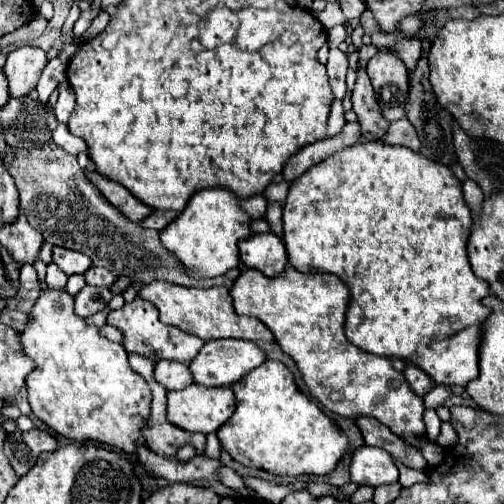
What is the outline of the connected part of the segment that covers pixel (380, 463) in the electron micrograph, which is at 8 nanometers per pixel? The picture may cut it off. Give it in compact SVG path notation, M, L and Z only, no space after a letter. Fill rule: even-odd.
M359 447L351 453L351 481L359 485L383 485L399 481L399 471L393 463L393 457L377 447Z

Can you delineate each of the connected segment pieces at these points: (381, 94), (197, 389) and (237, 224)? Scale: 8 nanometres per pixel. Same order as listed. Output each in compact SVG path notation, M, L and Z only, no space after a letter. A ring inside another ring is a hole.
M377 51L367 65L367 75L373 83L379 107L395 107L407 101L409 73L399 57L389 51Z
M189 385L181 391L167 393L167 421L185 431L199 431L199 433L215 433L235 411L235 397L231 387L203 387L203 385Z
M213 187L213 189L201 189L197 191L183 213L179 213L159 235L161 235L161 243L167 251L171 251L175 255L175 259L179 259L179 263L183 263L183 269L189 273L189 275L195 275L195 277L217 277L217 275L225 275L229 269L237 267L239 265L239 247L237 243L247 239L251 233L249 229L249 223L251 223L251 217L237 205L237 197L231 195L229 189L223 189L223 187Z

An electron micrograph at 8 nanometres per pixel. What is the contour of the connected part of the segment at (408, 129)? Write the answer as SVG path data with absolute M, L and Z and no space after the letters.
M407 117L391 123L389 129L387 129L387 135L383 137L383 141L389 143L389 145L403 145L403 147L409 147L413 151L419 151L419 147L421 147L419 137L417 137L417 131L409 123Z

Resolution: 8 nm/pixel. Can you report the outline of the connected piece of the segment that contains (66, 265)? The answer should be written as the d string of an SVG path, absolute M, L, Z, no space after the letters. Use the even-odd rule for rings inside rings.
M53 247L53 263L59 265L67 275L85 273L91 267L91 259L87 255L65 247Z

